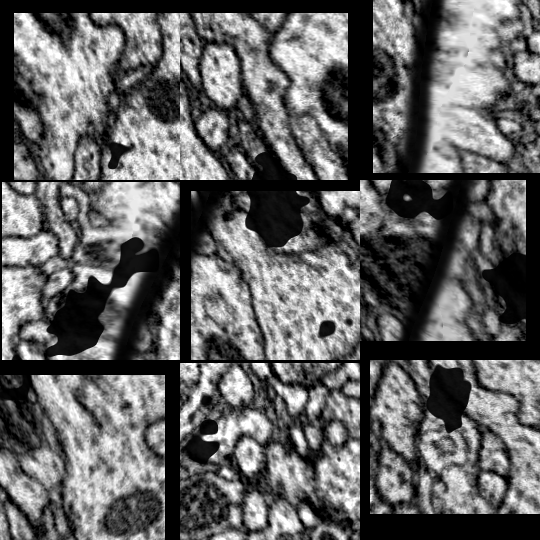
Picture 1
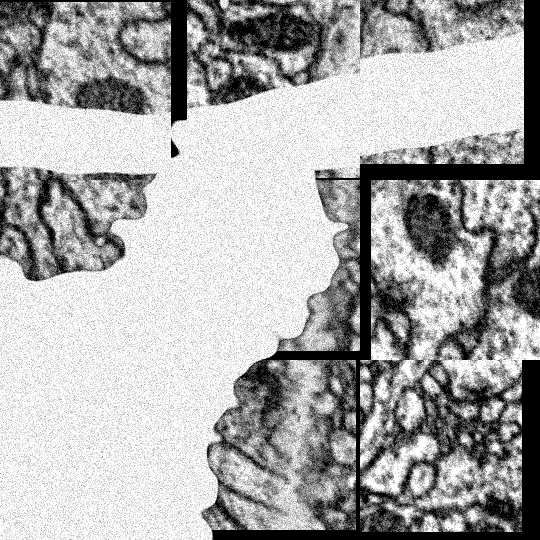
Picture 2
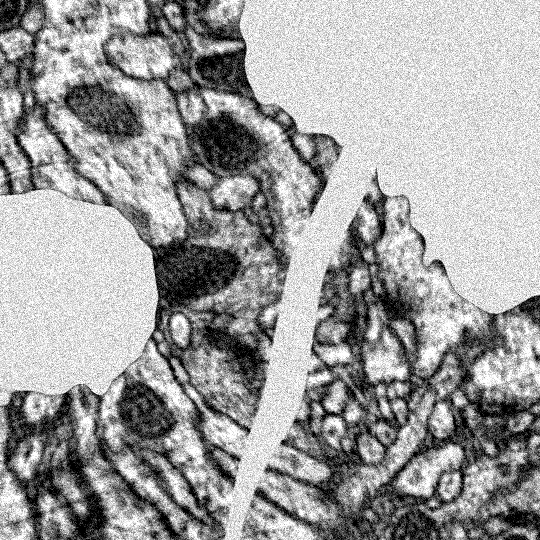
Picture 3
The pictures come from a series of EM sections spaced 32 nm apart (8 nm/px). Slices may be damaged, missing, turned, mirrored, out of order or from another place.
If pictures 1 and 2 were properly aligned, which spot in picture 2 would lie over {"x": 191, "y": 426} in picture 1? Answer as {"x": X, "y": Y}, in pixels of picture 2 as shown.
{"x": 367, "y": 456}

